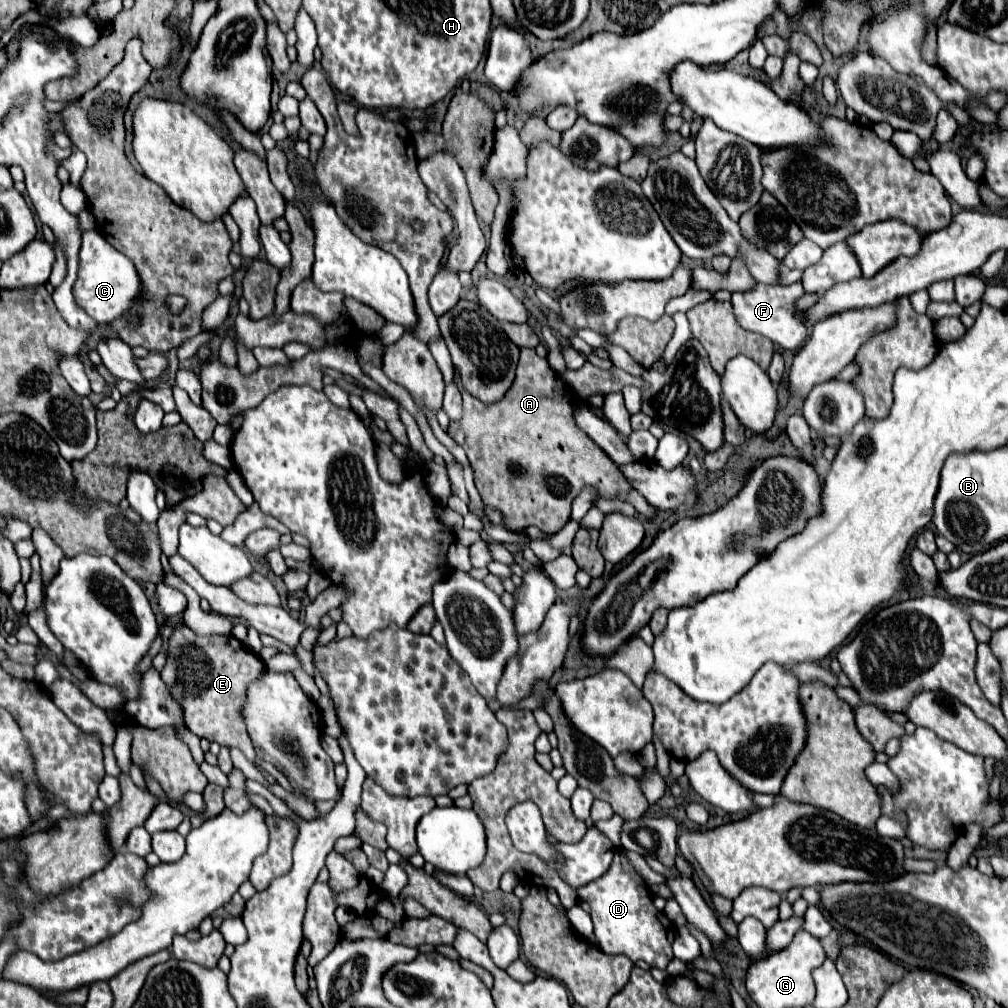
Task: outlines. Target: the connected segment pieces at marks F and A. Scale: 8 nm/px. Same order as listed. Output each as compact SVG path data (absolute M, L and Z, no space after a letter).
M799 282L791 284L791 286L757 284L755 290L751 290L751 292L735 292L731 302L733 302L735 318L737 318L741 328L755 332L755 334L761 334L785 350L797 350L807 338L805 319L795 306L795 302L803 294L805 292L803 292L803 286Z
M521 348L517 376L503 400L483 404L463 390L463 416L461 420L449 422L447 434L465 450L483 502L503 514L503 526L509 532L523 532L527 526L537 526L547 536L557 534L569 522L571 502L585 484L599 488L605 498L615 498L619 492L631 490L611 458L575 426L573 398L567 384L555 376L545 358L539 358L529 348Z

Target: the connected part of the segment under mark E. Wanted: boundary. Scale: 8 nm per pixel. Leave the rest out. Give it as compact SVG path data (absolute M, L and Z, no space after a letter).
M187 626L179 628L169 640L167 664L161 672L171 696L185 710L185 722L193 734L219 746L239 748L251 762L257 760L251 738L245 730L239 710L245 702L247 684L263 672L263 662L231 636L195 636Z

